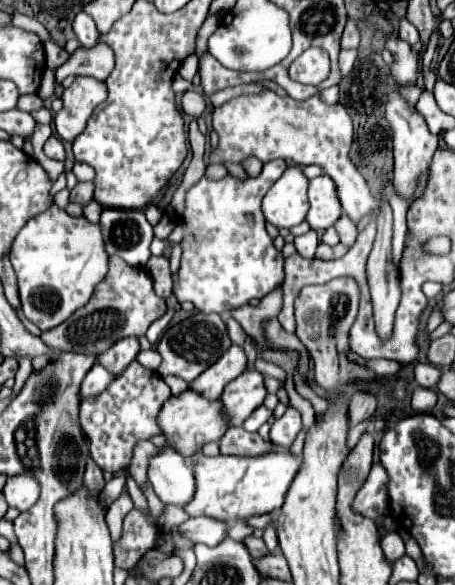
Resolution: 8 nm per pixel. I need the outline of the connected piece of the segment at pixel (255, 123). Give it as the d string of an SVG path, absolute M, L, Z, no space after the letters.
M267 90L257 96L237 96L227 104L215 108L213 128L219 134L219 144L213 152L213 164L235 162L243 164L247 158L257 158L263 164L275 158L293 160L299 166L319 164L327 176L333 178L345 214L357 224L367 212L379 208L379 198L369 192L367 182L349 160L353 140L353 126L347 110L341 104L325 104L315 94L303 102L289 96L281 98Z

